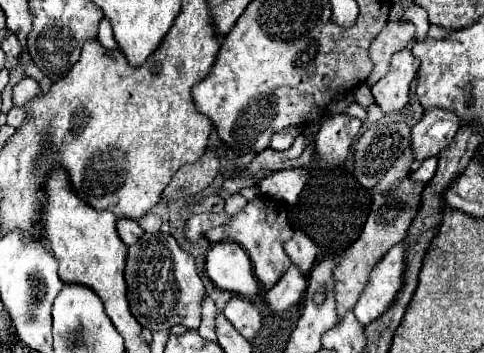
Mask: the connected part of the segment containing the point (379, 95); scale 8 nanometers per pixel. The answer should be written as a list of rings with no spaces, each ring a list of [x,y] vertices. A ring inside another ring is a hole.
[[[402,49],[392,57],[388,73],[372,85],[372,95],[384,113],[400,111],[408,103],[410,83],[416,77],[418,67],[420,61],[408,49]]]

